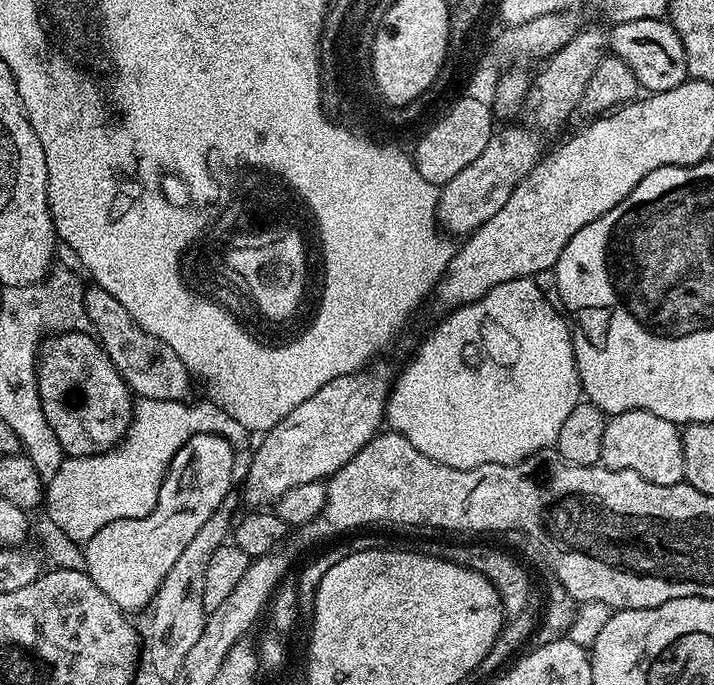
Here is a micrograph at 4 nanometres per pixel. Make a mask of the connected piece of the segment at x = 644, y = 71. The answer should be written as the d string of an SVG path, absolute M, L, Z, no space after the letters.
M638 18L615 25L610 32L610 48L615 55L622 58L622 62L626 62L626 66L630 66L634 78L638 78L645 93L674 90L674 86L689 79L682 38L667 19Z

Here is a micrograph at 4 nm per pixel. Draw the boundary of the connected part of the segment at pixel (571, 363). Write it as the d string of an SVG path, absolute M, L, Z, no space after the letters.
M532 278L499 284L473 304L464 304L458 309L449 311L445 315L448 317L421 342L416 357L405 366L404 373L397 380L395 377L394 387L388 394L387 427L393 432L402 433L410 442L410 446L422 450L422 454L451 468L477 468L483 464L516 464L519 460L525 460L528 456L542 451L543 448L553 447L558 438L558 430L562 430L562 422L566 422L570 410L574 410L574 406L582 400L580 375L576 369L576 355L572 349L570 324L562 312L560 317L559 311L561 312L561 309L544 297L542 290Z

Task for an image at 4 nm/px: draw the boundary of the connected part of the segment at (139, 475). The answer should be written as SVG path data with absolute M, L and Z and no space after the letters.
M203 398L197 404L183 400L137 399L132 405L132 421L128 433L116 447L109 452L99 452L96 456L68 456L62 466L46 484L46 514L59 529L64 530L70 539L87 542L110 522L118 522L122 518L146 518L154 510L158 502L158 490L164 481L166 470L178 454L178 450L194 434L214 434L226 438L234 450L241 450L248 444L250 433L242 422L230 418L226 410L222 410L211 399Z

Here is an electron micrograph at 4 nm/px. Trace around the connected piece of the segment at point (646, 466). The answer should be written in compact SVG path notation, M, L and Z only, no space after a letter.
M646 410L617 412L602 434L600 464L614 470L634 470L658 486L674 486L684 480L684 442L677 425Z

